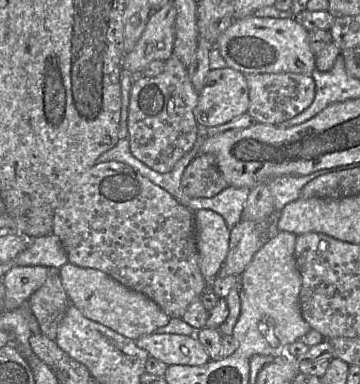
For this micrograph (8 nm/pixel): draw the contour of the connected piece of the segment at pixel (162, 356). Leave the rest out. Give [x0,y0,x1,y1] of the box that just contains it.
[135,333,209,366]

